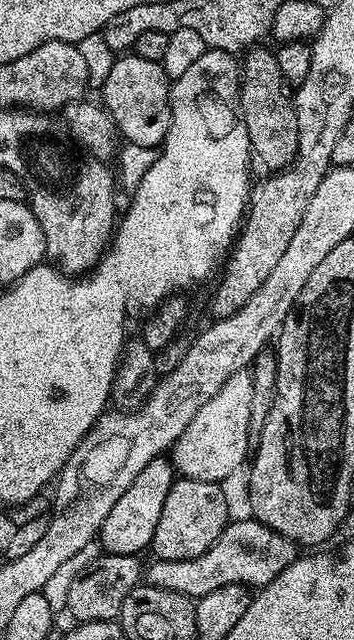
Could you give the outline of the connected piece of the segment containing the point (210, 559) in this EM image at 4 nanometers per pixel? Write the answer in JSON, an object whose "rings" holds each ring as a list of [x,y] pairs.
{"rings":[[[256,519],[248,520],[230,520],[223,535],[219,535],[219,539],[215,539],[215,543],[211,543],[211,547],[203,551],[203,555],[195,555],[195,559],[150,560],[150,565],[148,562],[143,573],[144,584],[196,599],[211,595],[211,591],[216,591],[218,587],[260,587],[271,583],[275,575],[279,575],[292,561],[297,560],[298,546],[294,545],[291,539],[271,531],[271,527],[259,523]]]}

